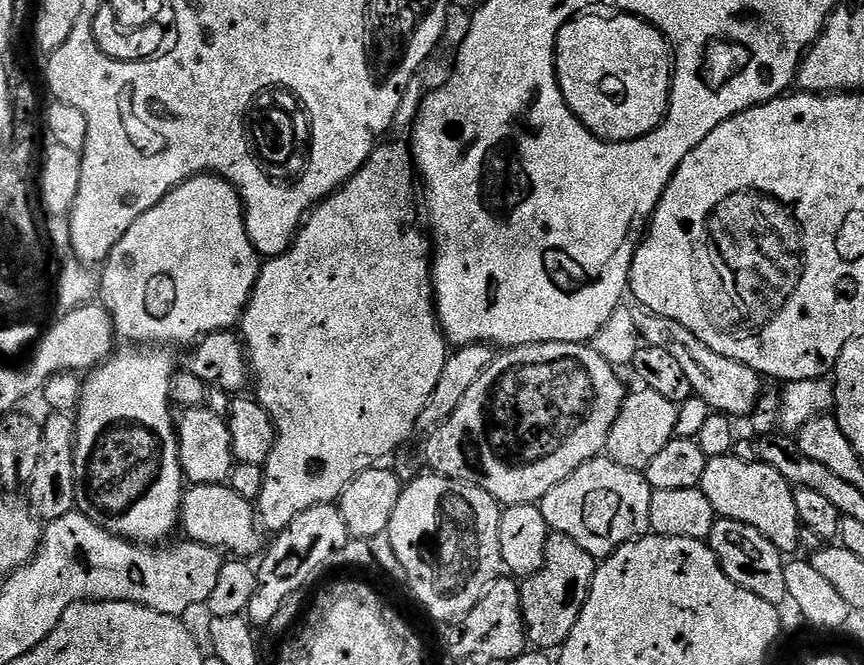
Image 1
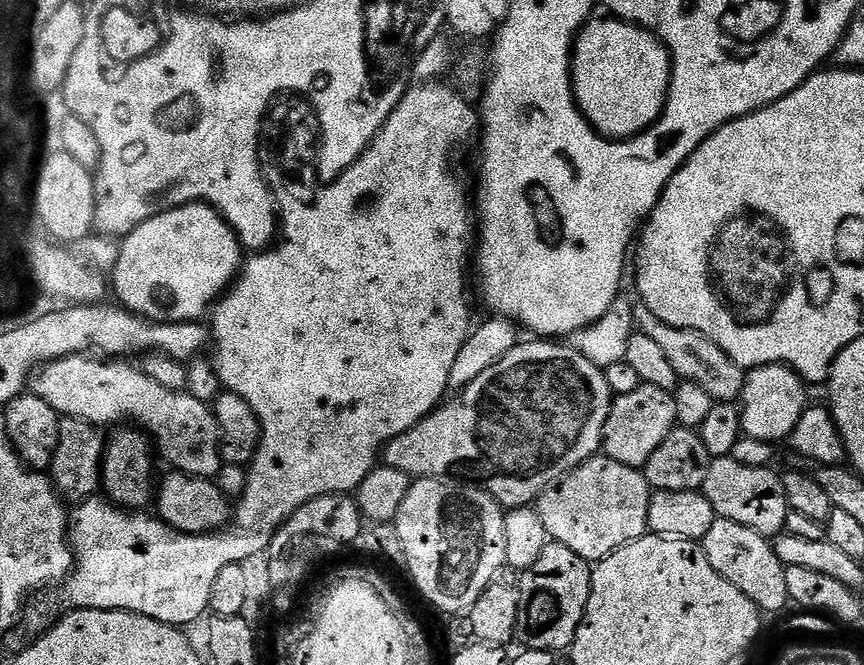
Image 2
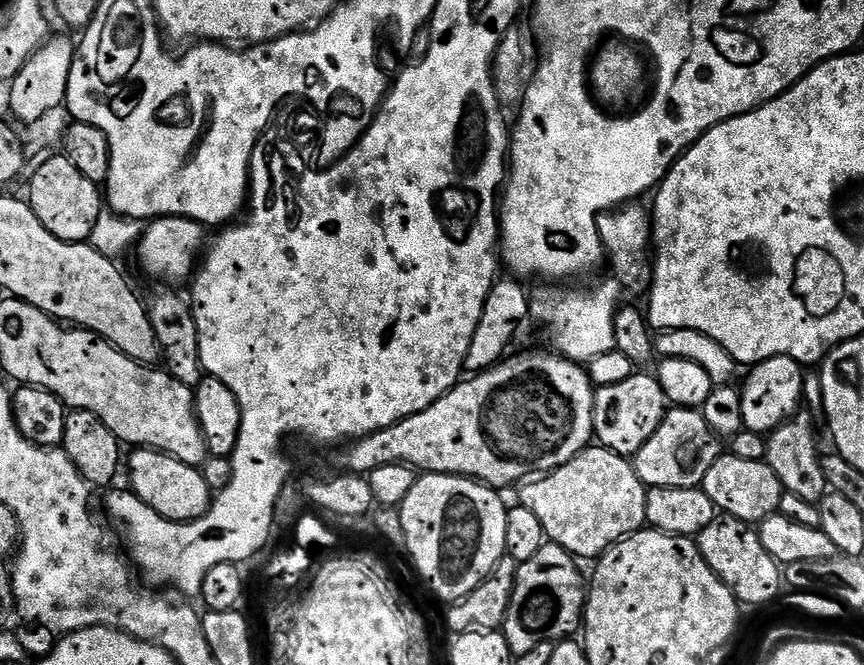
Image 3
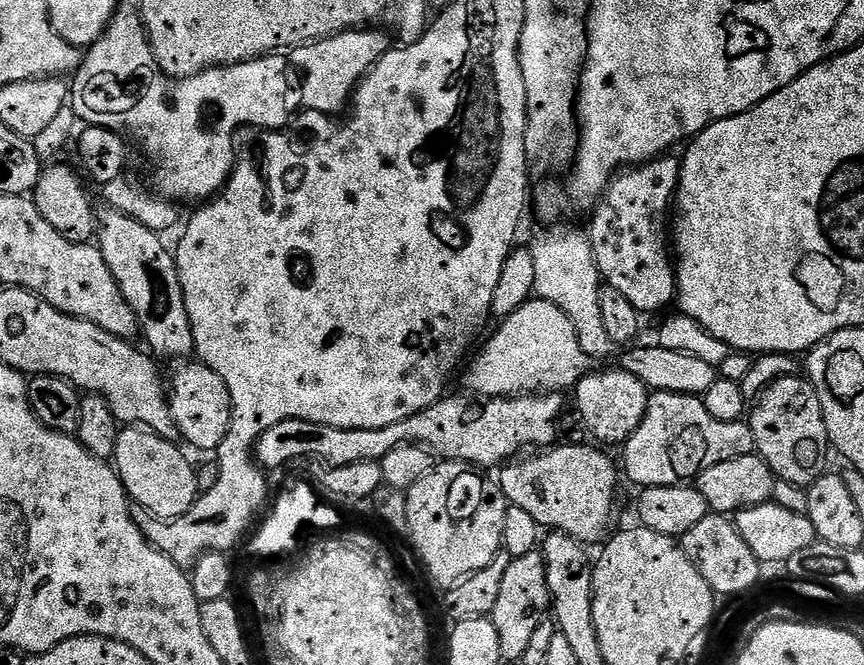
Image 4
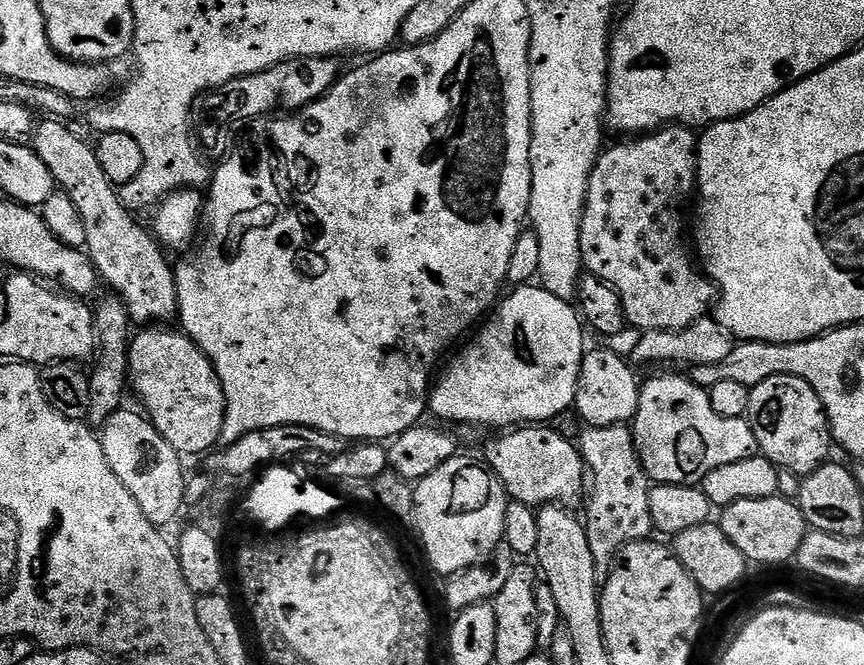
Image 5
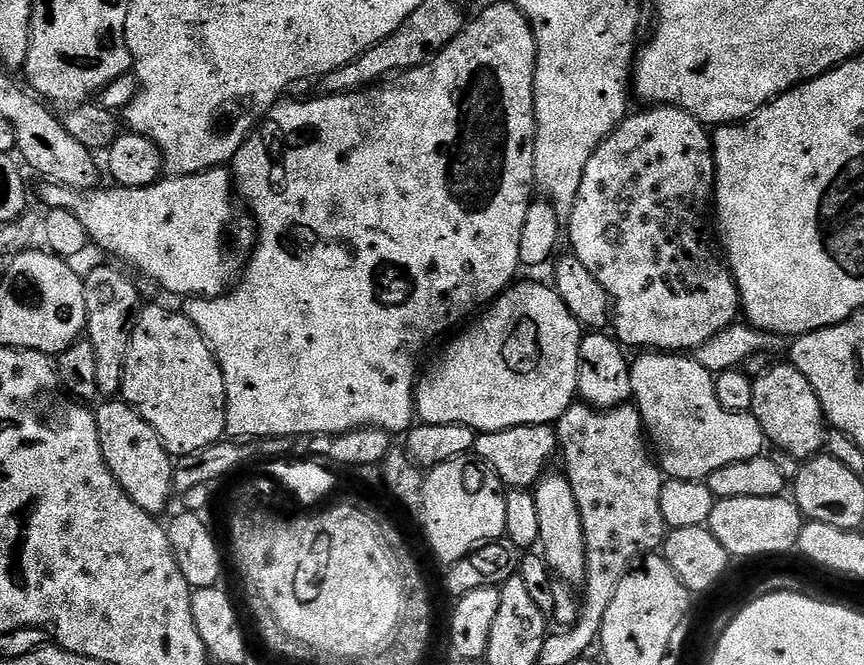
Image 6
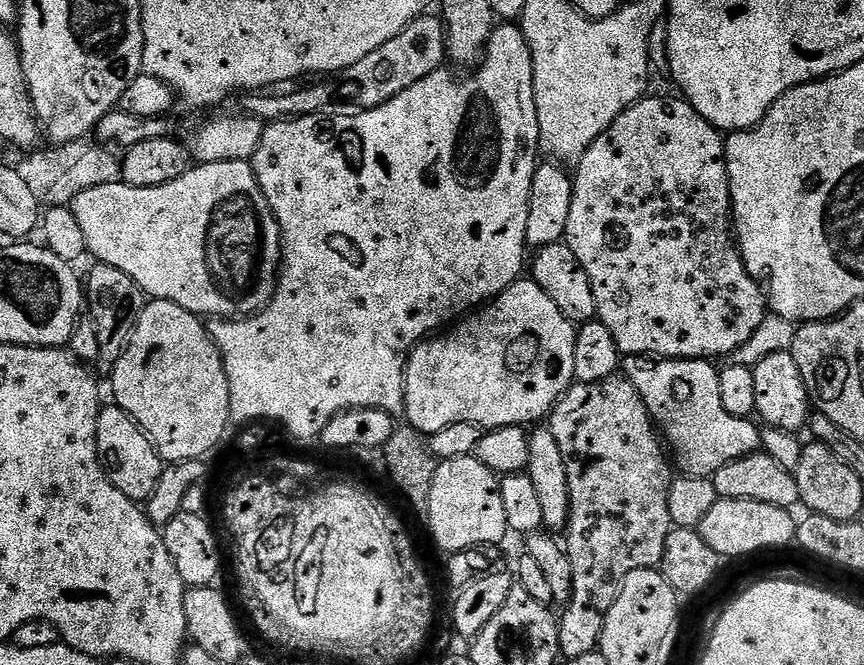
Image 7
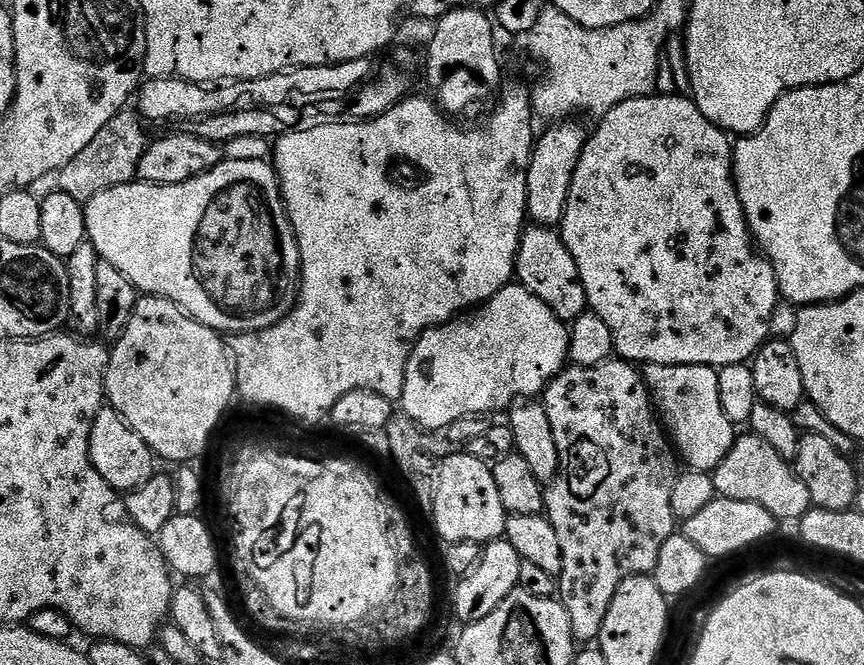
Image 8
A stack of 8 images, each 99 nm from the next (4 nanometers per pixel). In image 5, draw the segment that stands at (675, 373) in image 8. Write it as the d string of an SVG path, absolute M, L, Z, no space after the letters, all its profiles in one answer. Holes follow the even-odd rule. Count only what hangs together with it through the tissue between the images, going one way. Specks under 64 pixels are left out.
M687 375L652 376L649 380L645 379L640 386L636 418L630 427L632 439L636 441L636 452L640 455L644 472L653 485L700 486L710 470L718 470L718 466L730 466L730 462L742 462L760 451L758 438L754 438L754 430L747 419L722 418L722 414L717 414L714 406L710 406L708 389L700 388Z

